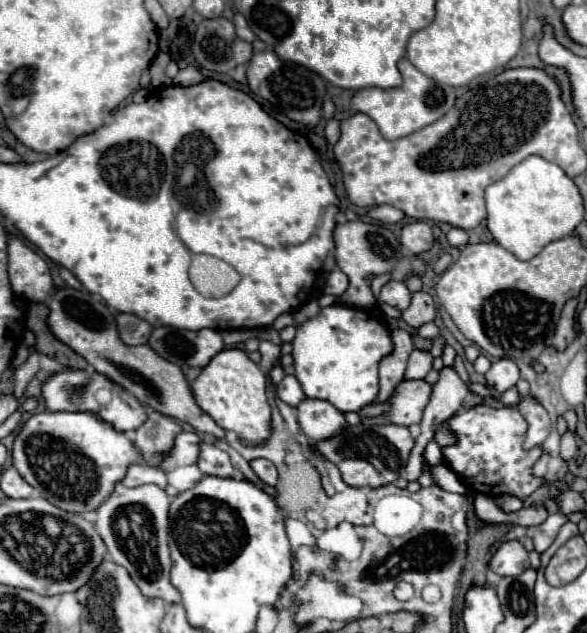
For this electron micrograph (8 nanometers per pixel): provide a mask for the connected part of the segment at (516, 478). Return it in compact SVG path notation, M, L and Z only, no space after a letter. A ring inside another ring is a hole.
M475 405L455 413L445 425L453 431L457 443L441 447L443 461L451 465L451 469L465 481L465 485L469 485L469 489L491 497L515 495L523 501L545 483L543 477L535 477L531 471L537 459L543 455L543 447L537 445L529 451L523 449L527 421L515 407L495 409L489 405ZM507 487L507 493L495 493L505 491Z

